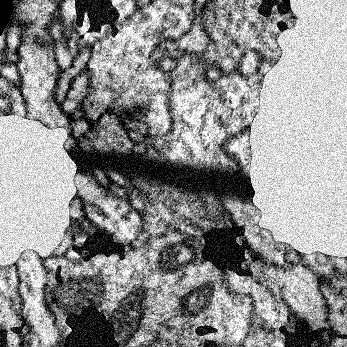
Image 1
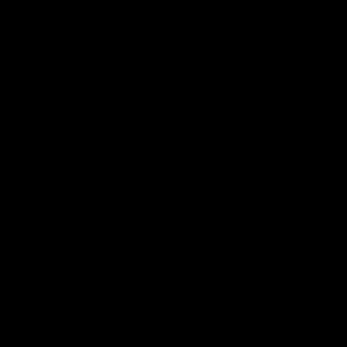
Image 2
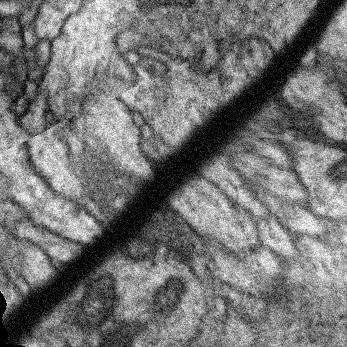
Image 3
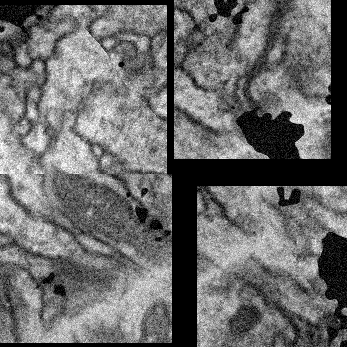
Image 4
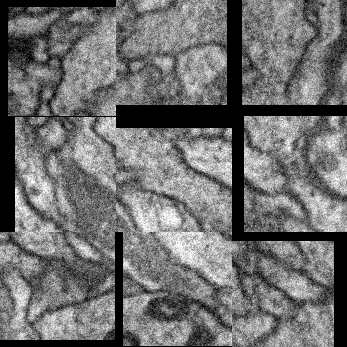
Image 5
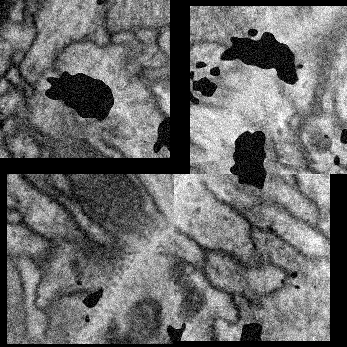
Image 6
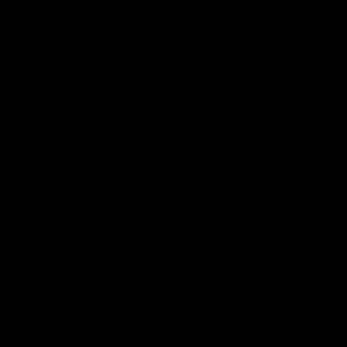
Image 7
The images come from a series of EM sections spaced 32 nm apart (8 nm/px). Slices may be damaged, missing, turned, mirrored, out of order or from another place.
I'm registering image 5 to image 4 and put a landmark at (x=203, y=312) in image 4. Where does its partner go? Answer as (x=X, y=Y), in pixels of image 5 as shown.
(x=149, y=339)

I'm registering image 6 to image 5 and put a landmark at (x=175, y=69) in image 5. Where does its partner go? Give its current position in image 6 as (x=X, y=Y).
(x=158, y=42)

